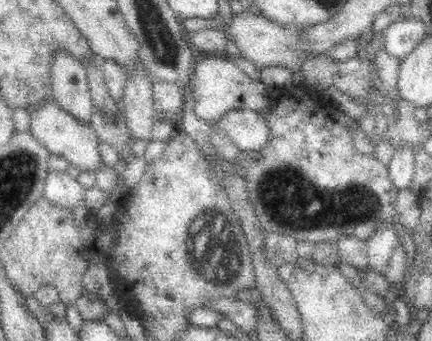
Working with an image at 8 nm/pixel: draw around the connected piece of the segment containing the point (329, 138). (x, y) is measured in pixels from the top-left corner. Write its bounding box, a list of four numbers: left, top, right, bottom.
[242,83,398,244]

